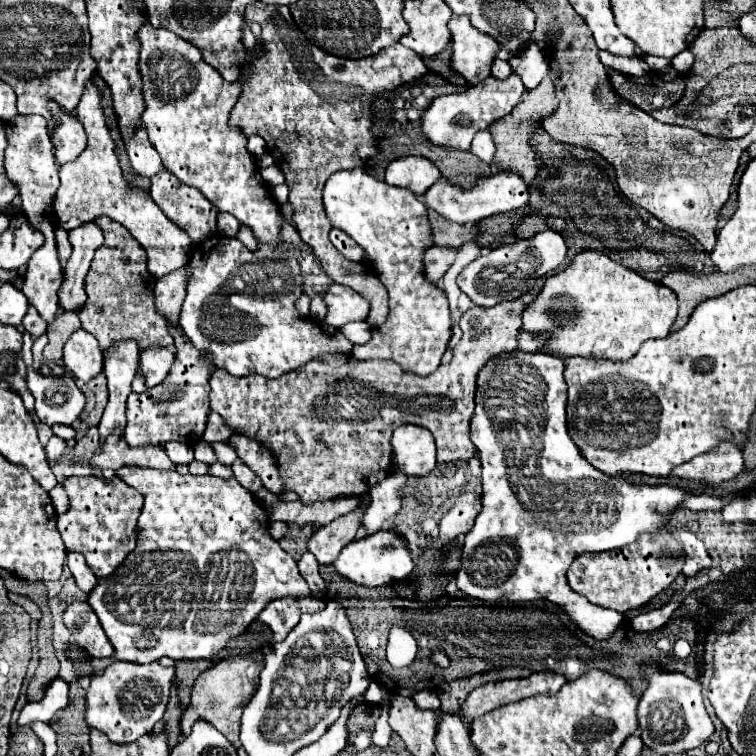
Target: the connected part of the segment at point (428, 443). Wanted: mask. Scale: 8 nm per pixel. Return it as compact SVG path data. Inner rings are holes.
M401 425L393 431L393 471L425 475L435 467L437 449L433 433L421 425Z

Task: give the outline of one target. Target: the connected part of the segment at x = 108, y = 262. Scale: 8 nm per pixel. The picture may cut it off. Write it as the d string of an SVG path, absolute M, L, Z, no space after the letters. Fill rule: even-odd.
M105 215L99 217L97 223L105 233L105 243L97 249L85 278L88 297L79 313L83 329L97 337L103 353L105 349L109 349L109 345L113 345L113 341L130 339L137 342L140 350L151 346L173 345L173 337L169 335L165 319L159 317L155 311L155 277L151 277L151 273L147 271L145 249L141 249L141 245L129 235L129 231L121 223Z

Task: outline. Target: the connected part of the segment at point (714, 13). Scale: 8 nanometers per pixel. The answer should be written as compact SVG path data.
M711 3L705 5L705 27L711 29L711 27L719 27L719 25L725 25L729 21L737 21L739 17L731 17L727 11L721 11L717 7L713 7Z

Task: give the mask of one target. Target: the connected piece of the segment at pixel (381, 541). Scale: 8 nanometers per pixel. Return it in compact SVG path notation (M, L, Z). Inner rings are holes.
M377 531L377 533L373 533L373 537L363 537L363 539L351 541L349 545L345 545L345 549L341 549L341 553L333 565L339 575L347 577L353 583L367 585L367 587L377 587L383 583L405 579L415 567L407 541L399 531Z

